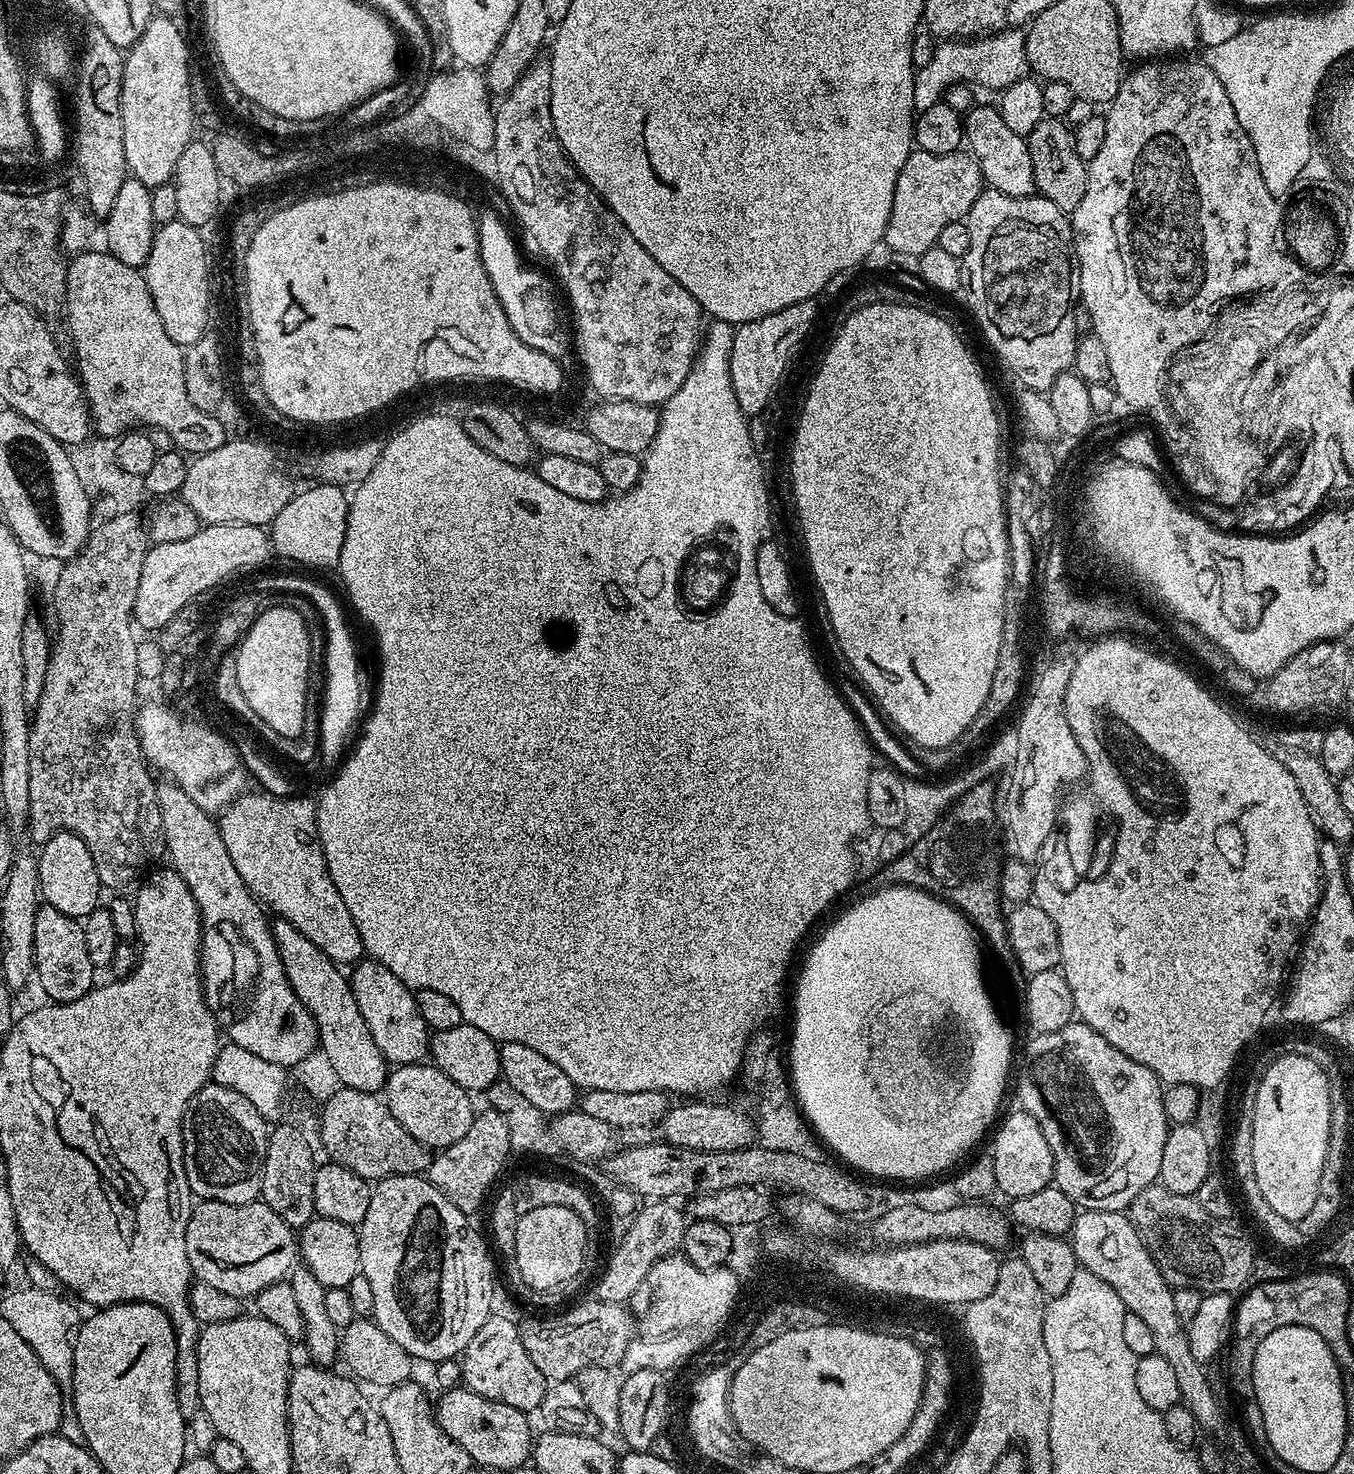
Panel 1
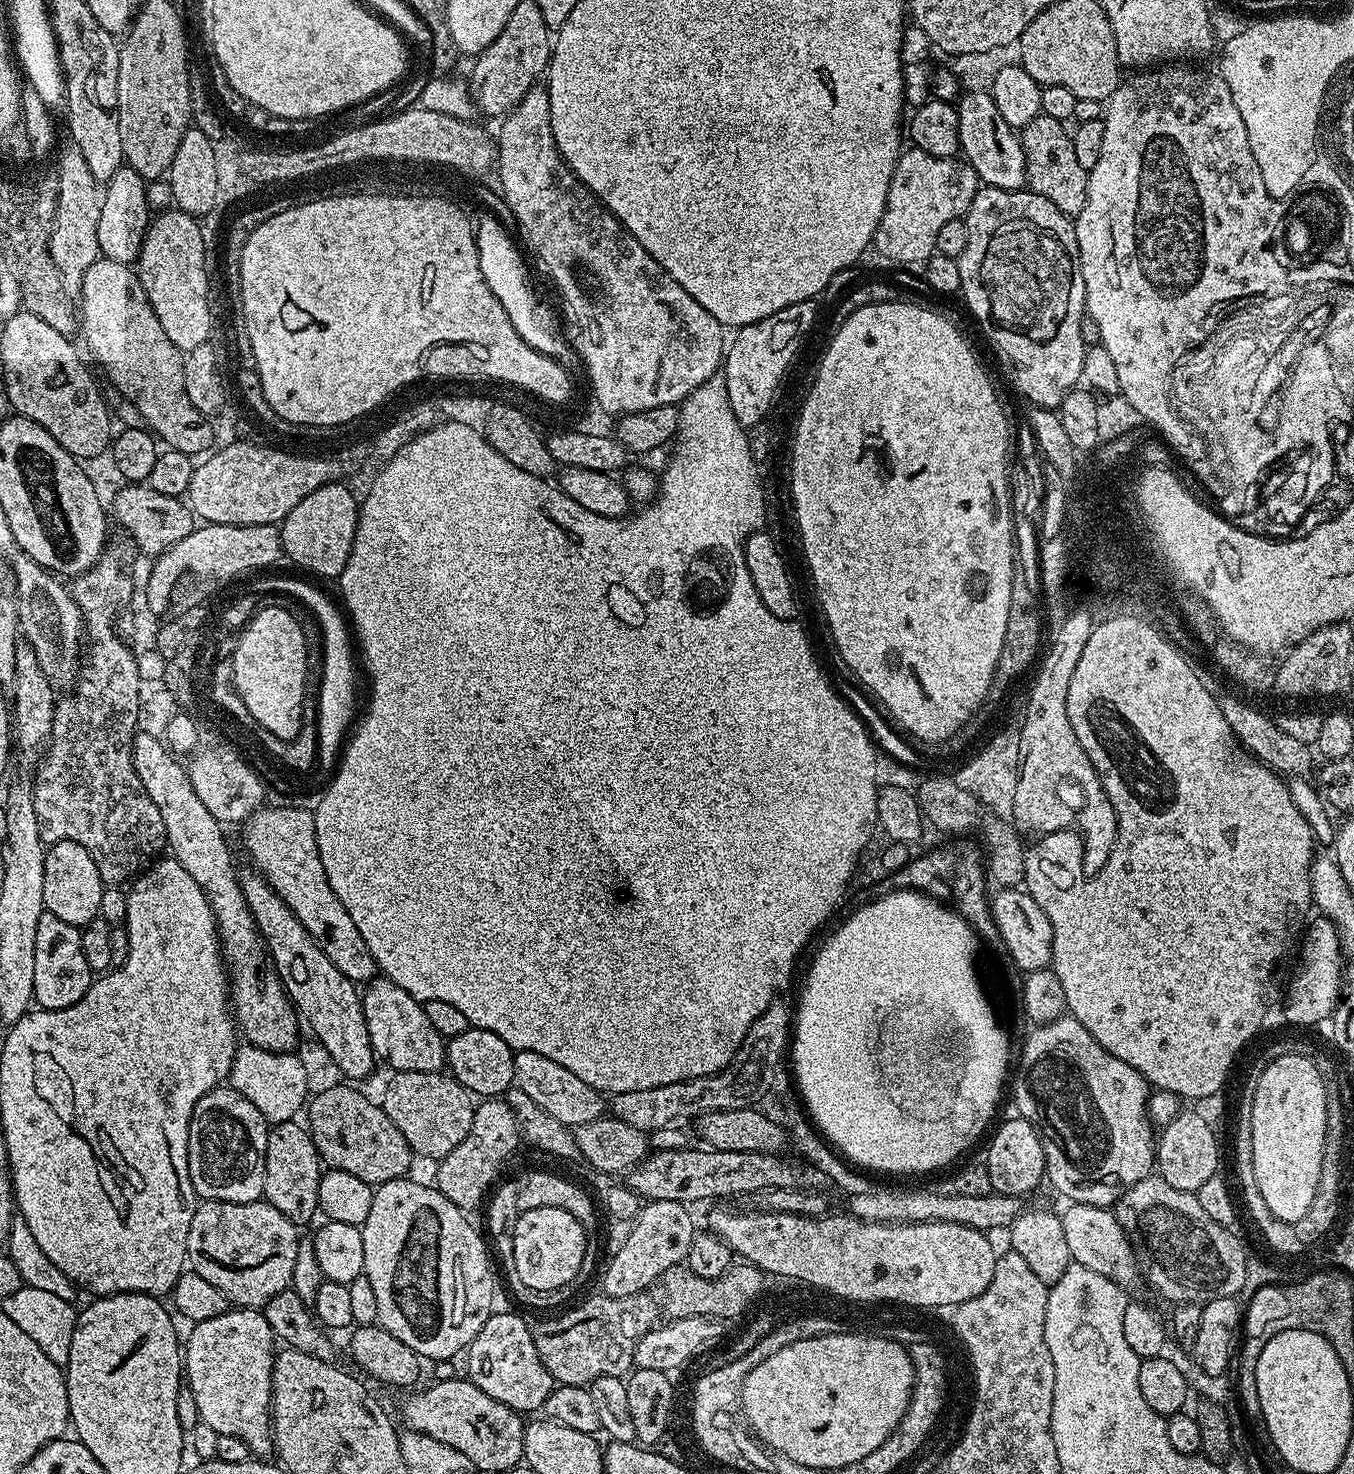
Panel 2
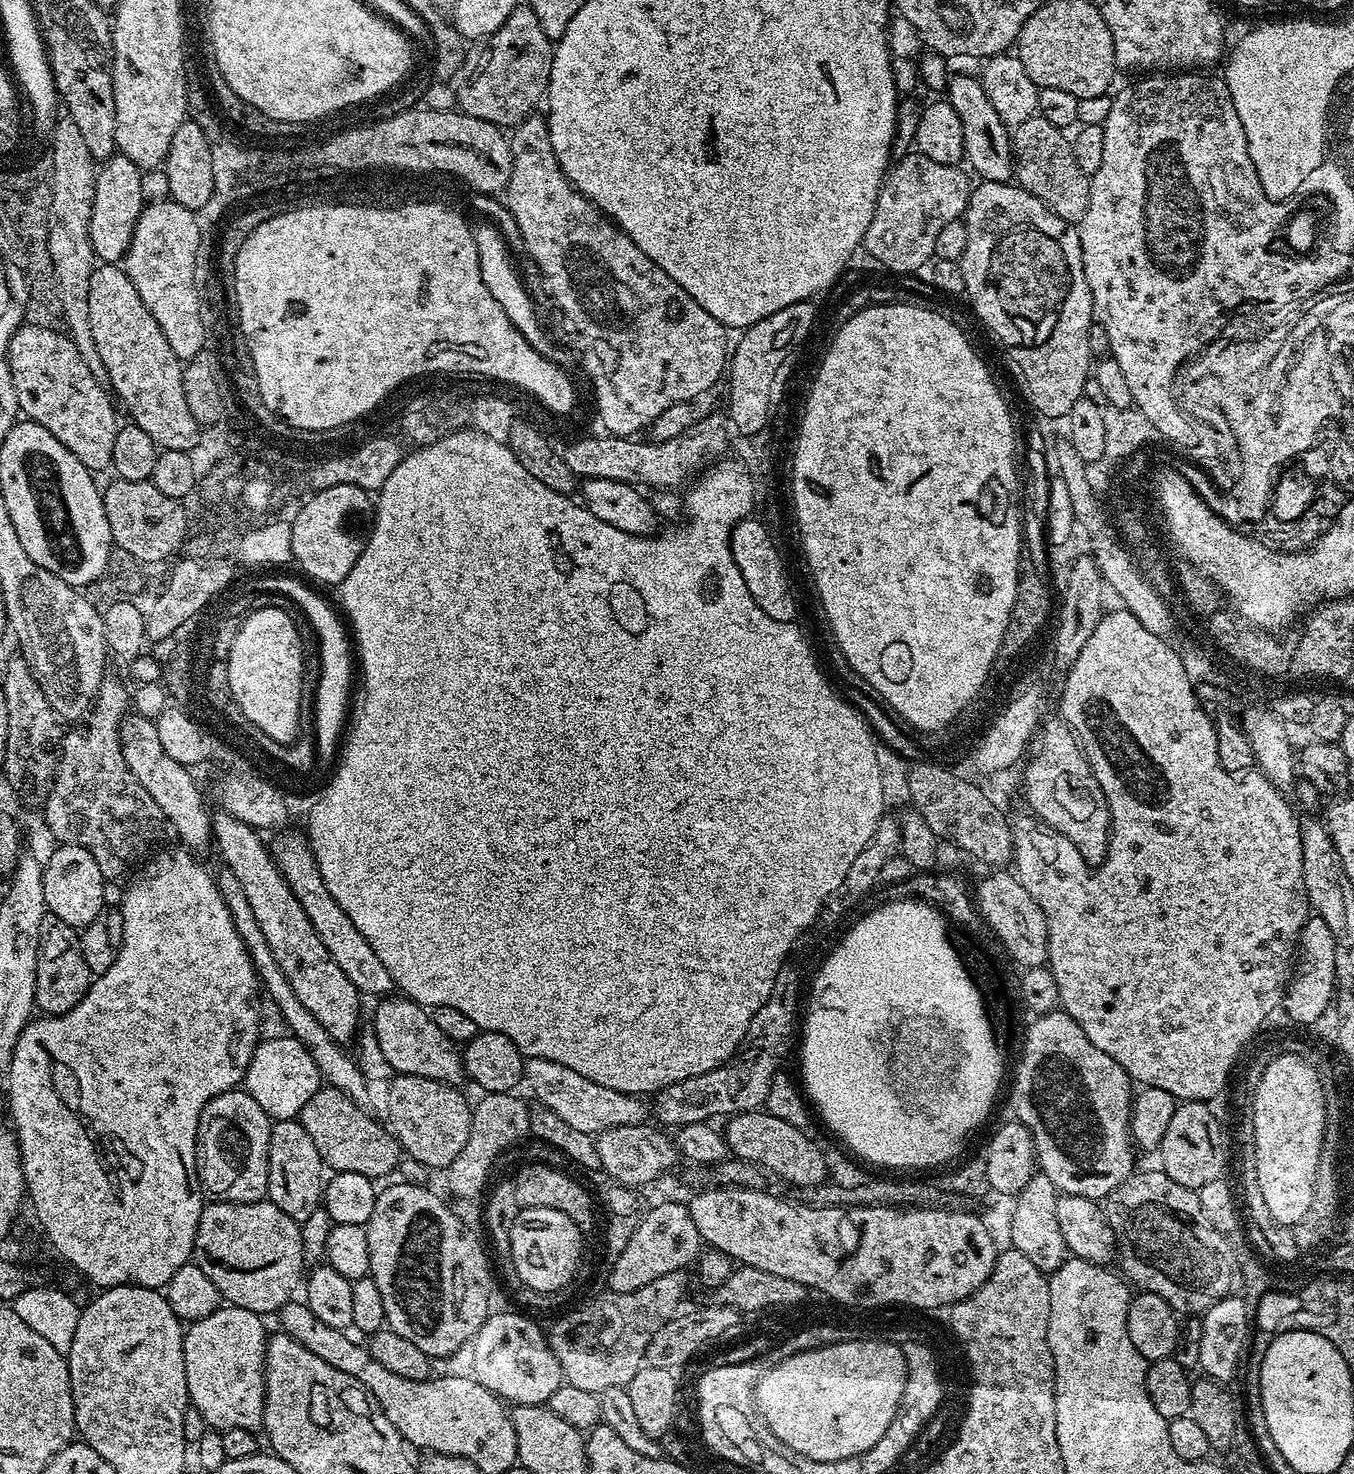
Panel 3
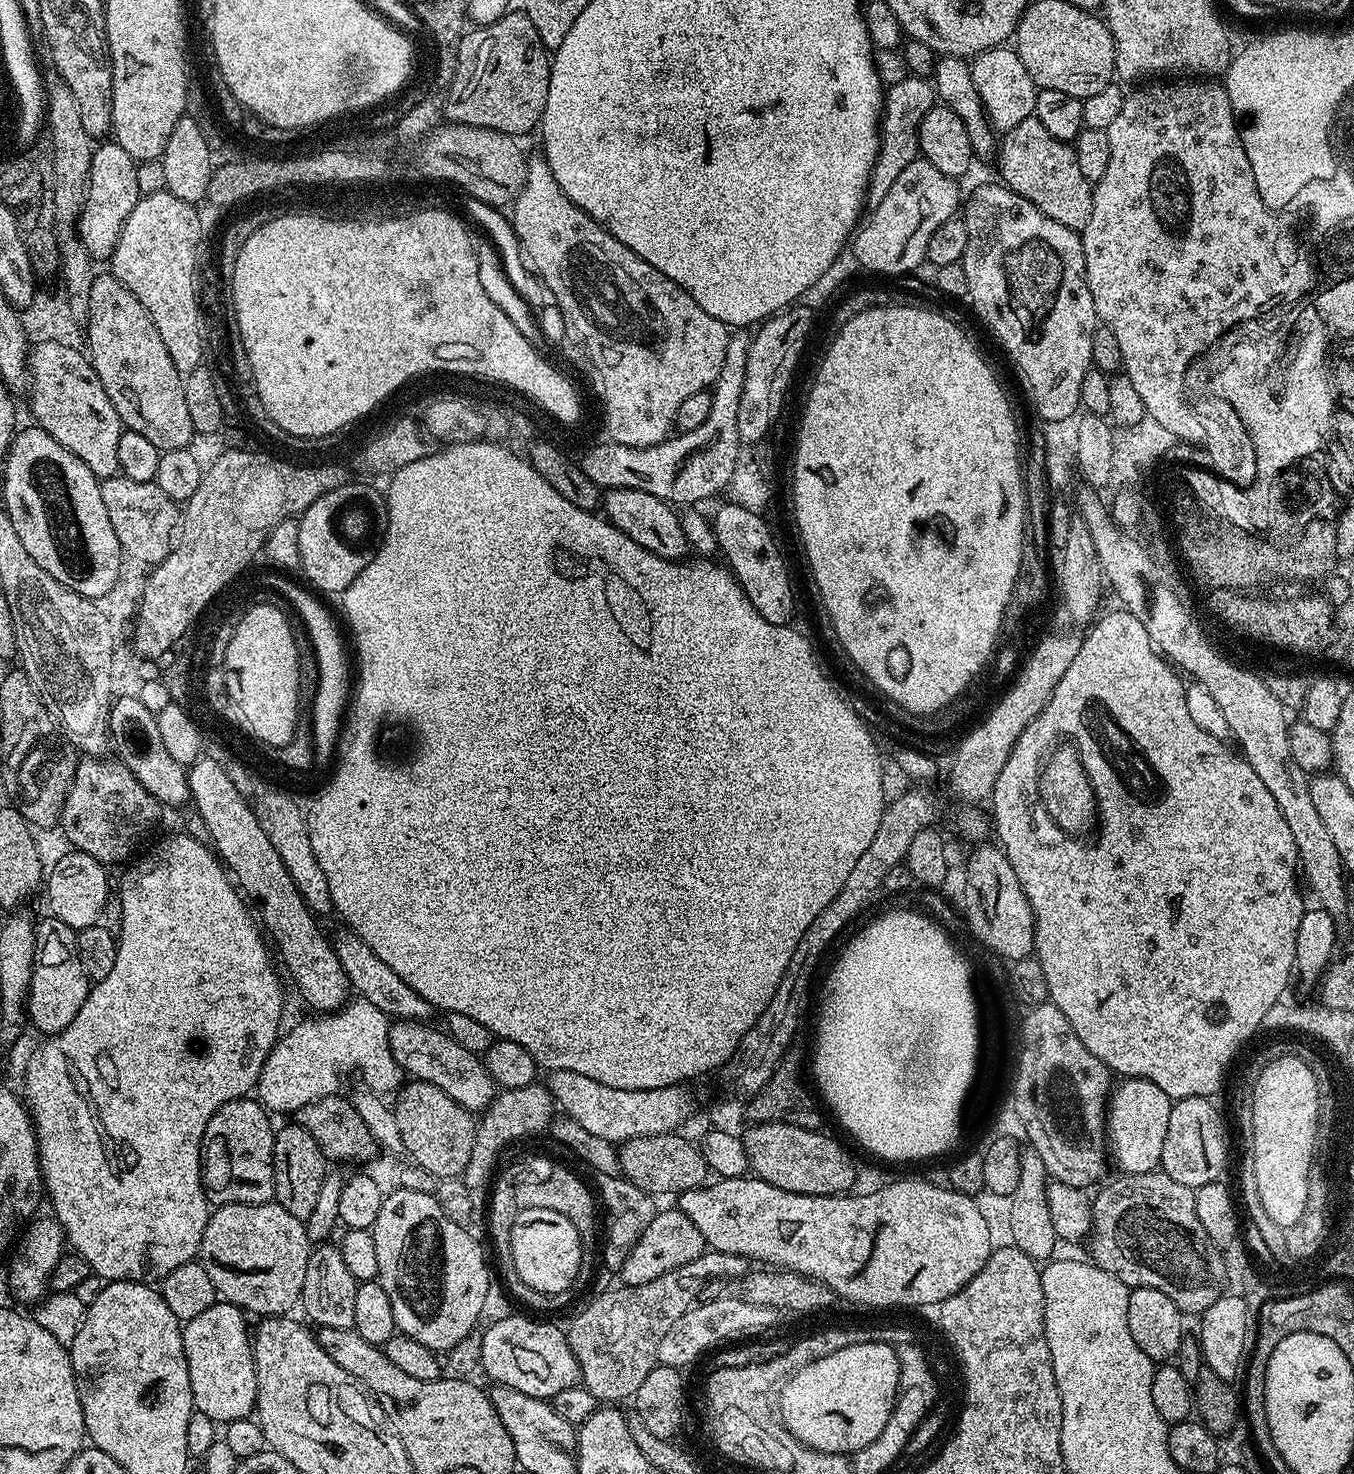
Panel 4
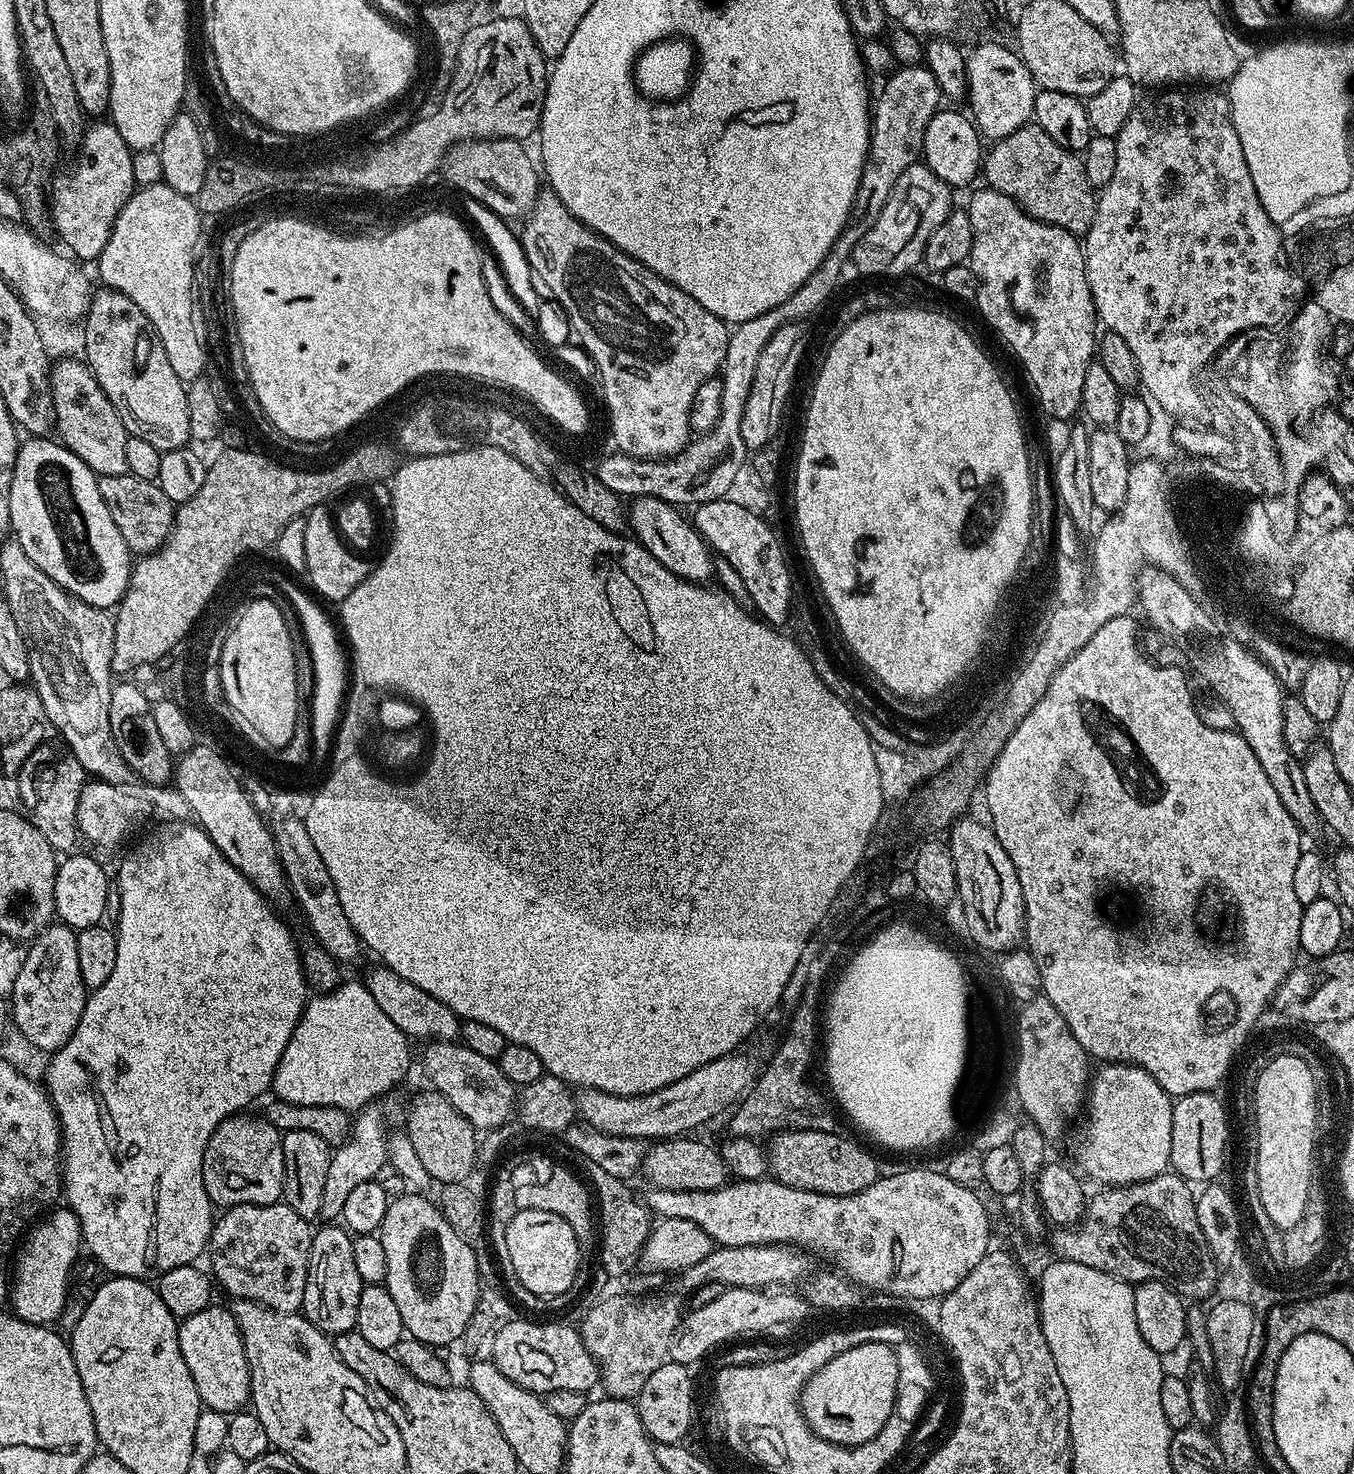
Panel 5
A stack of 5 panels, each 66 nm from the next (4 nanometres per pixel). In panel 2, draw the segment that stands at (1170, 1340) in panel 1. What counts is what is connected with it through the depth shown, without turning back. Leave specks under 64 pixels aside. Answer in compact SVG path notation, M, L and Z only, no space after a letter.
M1069 1203L1067 1207L1065 1212L1059 1213L1059 1217L1073 1261L1087 1266L1089 1270L1098 1270L1098 1274L1110 1278L1125 1290L1131 1289L1131 1284L1141 1283L1140 1265L1136 1263L1132 1243L1122 1230L1115 1211L1074 1203Z

